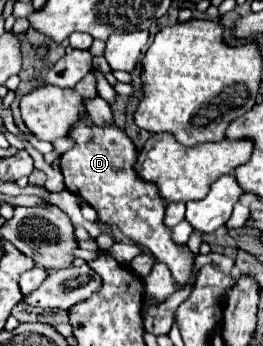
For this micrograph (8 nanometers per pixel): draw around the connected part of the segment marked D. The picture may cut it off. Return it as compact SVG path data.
M78 122L70 136L76 138L76 146L62 154L66 190L82 196L98 212L98 218L104 224L118 226L126 238L148 248L158 262L164 262L170 268L176 290L184 290L194 274L194 254L186 244L176 244L172 240L172 228L164 224L166 202L156 194L156 186L136 178L134 164L138 150L132 140L116 124L102 128Z

